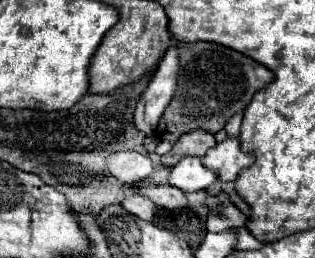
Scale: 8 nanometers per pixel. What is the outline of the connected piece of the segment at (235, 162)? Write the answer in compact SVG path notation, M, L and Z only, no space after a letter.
M226 138L222 144L214 146L210 152L206 152L206 156L202 158L202 164L212 170L218 180L228 182L228 180L236 180L238 172L246 166L250 166L254 162L254 156L244 154L240 150L240 142L238 138Z

